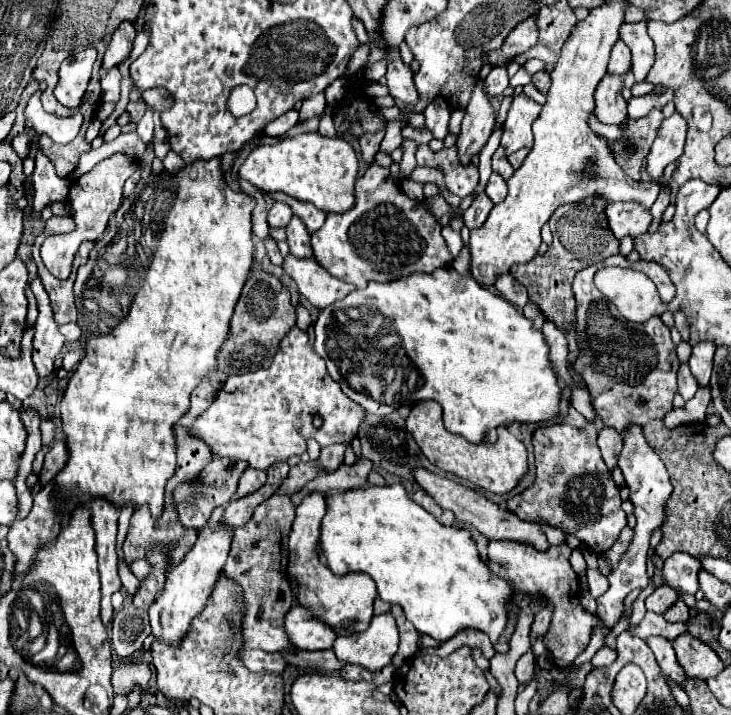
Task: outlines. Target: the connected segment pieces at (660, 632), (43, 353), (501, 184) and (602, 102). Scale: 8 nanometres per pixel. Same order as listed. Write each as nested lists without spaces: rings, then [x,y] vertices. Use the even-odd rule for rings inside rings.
[[[646,612],[646,616],[642,618],[640,624],[630,624],[628,626],[628,632],[632,636],[638,636],[638,638],[648,638],[648,636],[664,636],[668,640],[676,638],[678,634],[686,632],[686,626],[682,622],[666,622],[662,614],[656,614],[656,612]]]
[[[36,278],[36,280],[32,280],[30,288],[36,296],[38,310],[40,310],[38,320],[36,320],[32,358],[34,358],[34,366],[40,376],[52,376],[54,360],[64,346],[64,336],[58,332],[58,326],[54,322],[54,314],[50,308],[50,300],[48,300],[48,294],[46,294],[42,282]]]
[[[492,172],[490,180],[488,180],[488,186],[486,186],[486,194],[492,198],[494,204],[498,204],[498,202],[504,200],[504,194],[506,194],[506,180],[504,180],[498,172]]]
[[[628,70],[626,74],[606,74],[602,82],[596,88],[594,100],[596,100],[596,118],[604,124],[622,124],[628,114],[626,114],[626,100],[622,98],[622,88],[626,76],[632,74]]]

